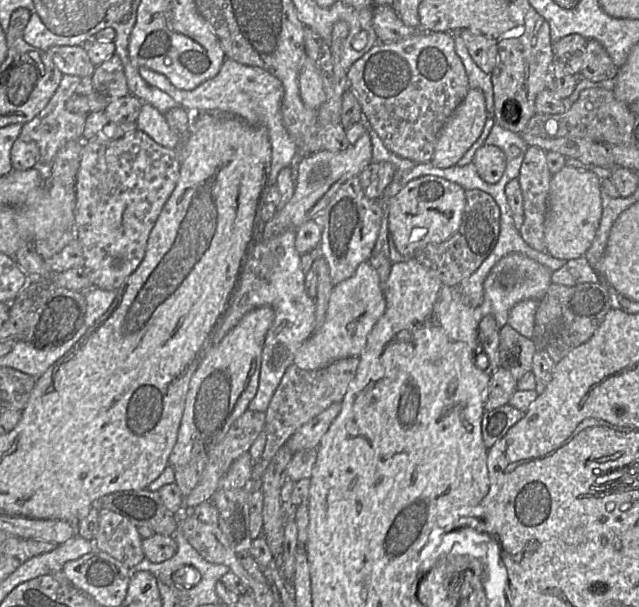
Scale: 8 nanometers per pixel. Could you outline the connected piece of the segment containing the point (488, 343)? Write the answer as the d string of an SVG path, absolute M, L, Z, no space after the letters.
M492 315L479 319L477 331L477 367L491 375L500 365L499 328Z

